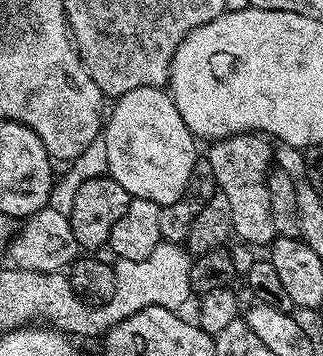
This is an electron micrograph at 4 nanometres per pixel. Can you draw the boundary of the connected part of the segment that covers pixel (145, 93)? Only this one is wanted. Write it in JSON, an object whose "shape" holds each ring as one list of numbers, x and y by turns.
{"shape":[[142,87,118,96,114,100,115,108,110,108,105,119,101,134,105,139,106,152,109,155,106,174,128,191,133,199,144,199,158,203,160,207,177,201,187,192,191,176,195,174,196,136,181,121,181,113,177,113,177,105,171,100,170,94,162,87]]}

